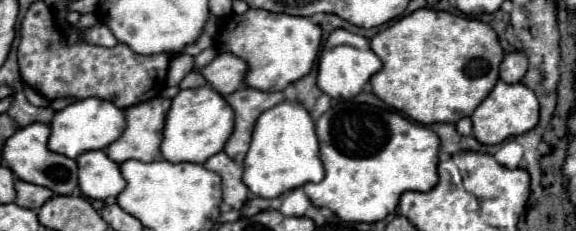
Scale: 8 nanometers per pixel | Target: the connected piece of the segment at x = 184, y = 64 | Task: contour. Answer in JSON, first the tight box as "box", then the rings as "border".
{"box":[167,55,195,85],"border":[[[177,55],[171,59],[171,65],[169,65],[169,75],[167,75],[167,85],[179,85],[179,81],[191,73],[195,67],[193,63],[193,57],[191,55]]]}

